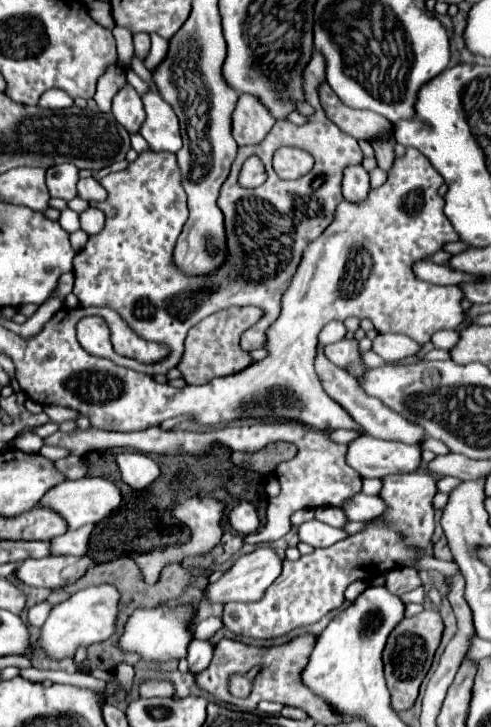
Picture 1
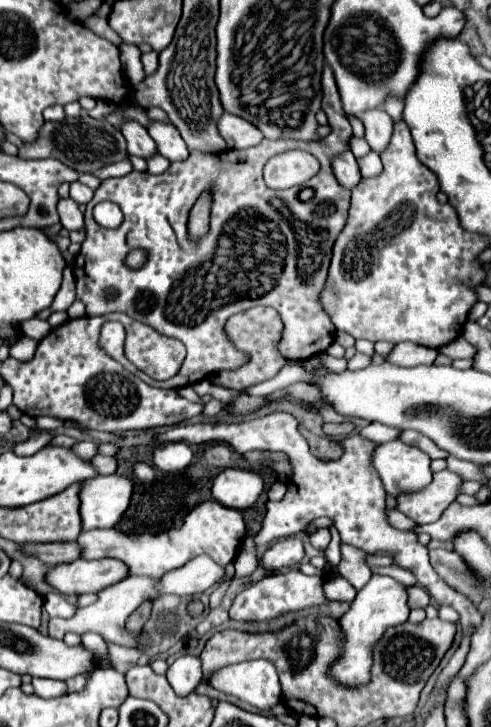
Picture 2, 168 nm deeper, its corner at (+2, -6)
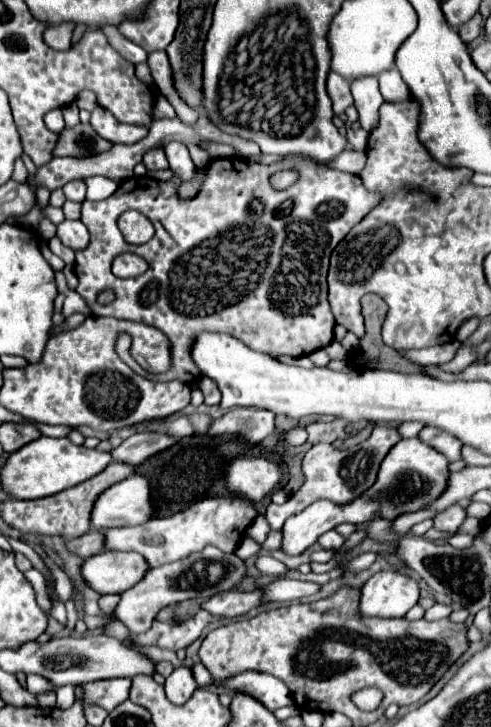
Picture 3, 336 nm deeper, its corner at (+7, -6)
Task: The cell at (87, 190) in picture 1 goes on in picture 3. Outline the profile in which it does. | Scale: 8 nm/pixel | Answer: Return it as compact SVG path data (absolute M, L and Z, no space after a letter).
M70 182L62 190L64 190L64 194L66 194L68 200L84 202L84 198L86 198L86 184L84 182Z

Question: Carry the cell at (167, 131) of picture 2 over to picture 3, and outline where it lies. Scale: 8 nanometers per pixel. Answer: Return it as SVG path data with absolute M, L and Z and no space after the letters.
M170 142L166 144L166 158L170 162L170 170L174 172L174 176L178 176L180 180L188 182L194 178L194 172L196 172L196 166L188 154L188 148L184 144L178 144L178 142Z

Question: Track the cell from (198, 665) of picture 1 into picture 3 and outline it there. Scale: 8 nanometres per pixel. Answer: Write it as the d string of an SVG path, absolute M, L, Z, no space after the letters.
M176 668L168 678L166 678L166 696L172 704L184 704L190 700L190 696L194 694L194 690L198 688L196 680L192 678L190 668Z

